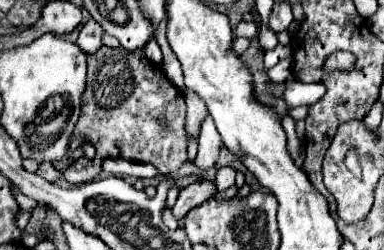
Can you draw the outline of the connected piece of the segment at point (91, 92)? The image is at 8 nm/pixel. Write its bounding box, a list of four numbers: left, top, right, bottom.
[38,47,188,187]

